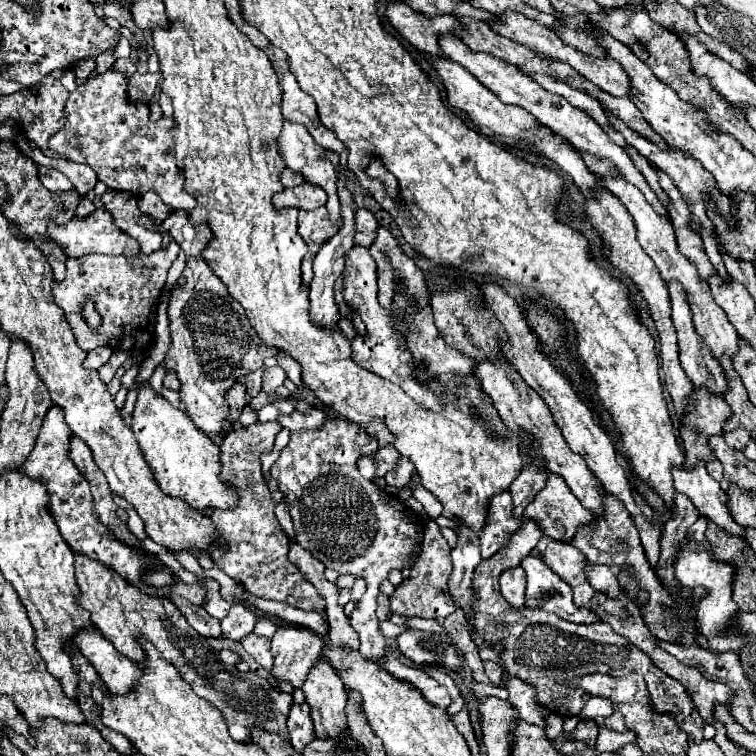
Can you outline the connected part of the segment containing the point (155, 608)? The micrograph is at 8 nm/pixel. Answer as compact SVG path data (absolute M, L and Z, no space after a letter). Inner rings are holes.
M75 553L75 581L81 591L81 605L91 613L93 625L113 643L113 647L119 649L119 653L135 663L143 663L139 639L147 637L161 657L177 667L193 691L223 713L227 727L237 741L251 741L247 727L263 727L263 731L283 731L283 735L289 735L285 721L291 695L275 691L255 673L241 673L237 667L225 665L219 659L219 651L215 651L205 639L199 639L199 635L187 627L183 613L175 609L169 599L141 593L139 587L127 583L127 579L123 579L111 567L105 567L103 563L79 553Z

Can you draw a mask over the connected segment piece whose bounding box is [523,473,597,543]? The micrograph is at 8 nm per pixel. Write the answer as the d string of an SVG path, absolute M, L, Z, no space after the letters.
M549 473L545 489L539 491L539 495L525 507L523 517L533 519L543 529L543 537L555 539L555 541L561 541L561 543L571 543L573 537L575 537L575 531L581 525L593 527L597 523L597 517L591 511L587 511L579 503L579 499L575 499L575 495L571 495L567 483L563 483L563 479L559 479L559 475L553 475L553 473Z

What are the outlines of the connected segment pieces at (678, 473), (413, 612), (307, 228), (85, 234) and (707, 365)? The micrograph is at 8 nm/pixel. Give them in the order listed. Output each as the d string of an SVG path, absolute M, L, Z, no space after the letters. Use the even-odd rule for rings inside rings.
M699 461L697 467L691 471L675 467L673 485L675 491L687 495L693 501L693 505L699 509L699 513L703 513L707 519L715 521L719 527L725 527L725 531L743 537L743 527L731 519L731 513L725 507L727 493L713 477L709 477L703 461Z
M427 519L421 555L417 557L417 563L411 567L411 579L403 581L401 587L395 589L395 595L391 597L393 613L405 615L405 617L443 619L457 609L449 597L449 589L447 589L447 579L451 575L451 555L449 553L451 553L451 549L447 545L447 541L443 539L439 525L433 519Z
M325 207L313 209L313 211L305 211L299 209L299 223L297 223L297 233L303 237L303 241L309 247L309 253L303 257L303 281L305 285L309 285L309 281L313 279L313 271L311 271L311 263L313 257L317 255L317 251L321 249L321 245L331 239L335 233L339 231L339 225L333 225L329 221L329 213Z
M97 209L95 213L91 213L85 219L75 217L71 223L67 225L55 225L51 223L49 227L49 235L55 243L65 247L65 255L69 257L83 257L83 255L91 255L91 253L105 253L105 255L137 255L139 253L139 245L137 239L129 237L127 233L123 233L119 227L113 225L113 217L105 211L105 209Z
M671 279L671 281L667 281L667 289L669 289L669 299L671 299L671 319L673 319L673 325L675 325L675 331L677 331L677 341L679 341L679 361L681 361L681 367L687 371L687 375L693 381L695 387L707 387L709 391L715 391L717 395L723 395L723 391L727 389L725 373L723 373L721 365L713 359L711 349L703 343L699 333L695 331L693 313L691 313L691 305L687 301L685 287L679 281Z

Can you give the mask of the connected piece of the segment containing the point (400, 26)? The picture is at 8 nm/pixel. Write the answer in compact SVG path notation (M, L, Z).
M387 3L387 19L393 25L393 29L405 37L415 49L421 53L441 57L437 37L439 35L451 35L459 23L451 15L435 15L427 17L421 11L415 11L407 7L405 3Z

